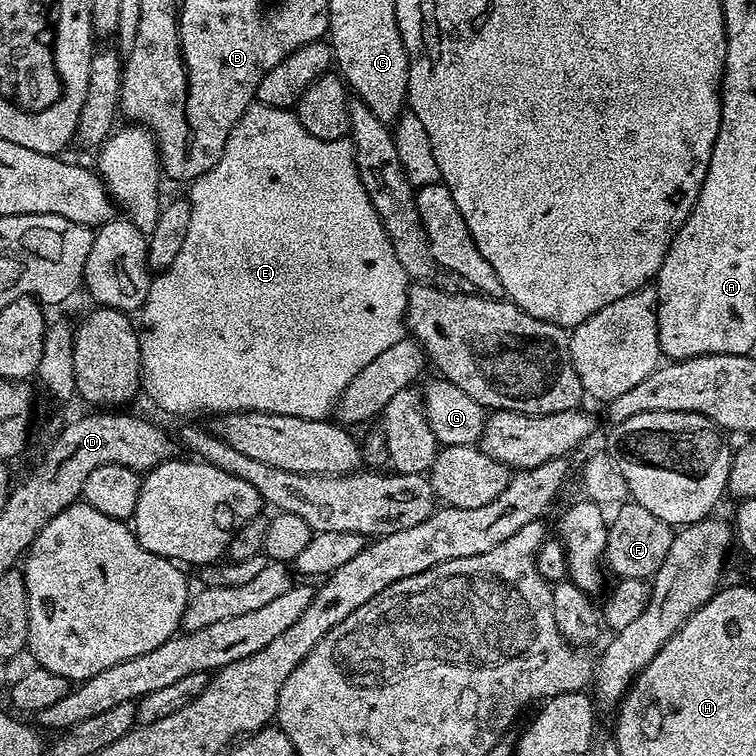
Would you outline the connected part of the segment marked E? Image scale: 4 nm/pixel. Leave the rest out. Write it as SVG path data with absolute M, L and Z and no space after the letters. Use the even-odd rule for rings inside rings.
M254 102L230 130L222 158L218 158L209 172L191 181L189 188L192 189L186 192L190 202L190 230L186 230L186 242L182 242L182 251L168 269L151 277L146 302L138 312L142 392L162 411L188 416L184 418L196 418L199 412L273 412L322 420L335 409L337 400L346 386L354 382L358 370L374 362L382 350L390 350L396 341L405 339L410 281L366 194L366 186L362 186L352 150L352 141L348 138L314 138L314 134L298 122L295 111Z

